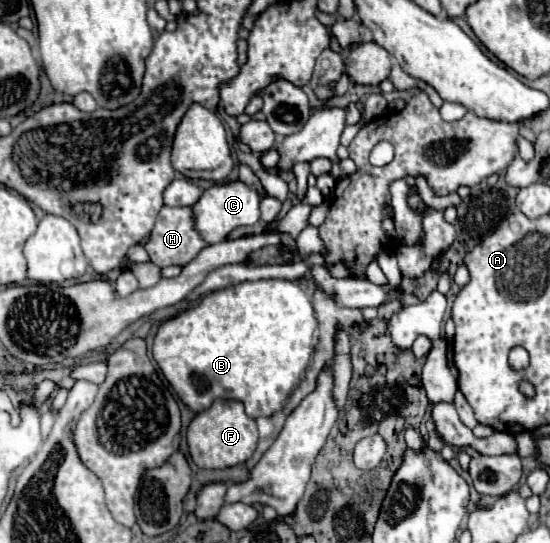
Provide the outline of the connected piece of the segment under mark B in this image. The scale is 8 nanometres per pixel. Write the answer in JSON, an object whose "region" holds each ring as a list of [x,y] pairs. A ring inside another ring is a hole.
{"region":[[[288,280],[240,282],[204,296],[200,304],[164,322],[154,336],[152,354],[164,378],[192,412],[210,408],[216,398],[228,398],[242,402],[250,418],[272,416],[282,408],[284,396],[290,394],[298,376],[308,366],[316,326],[312,302],[298,284]]]}

